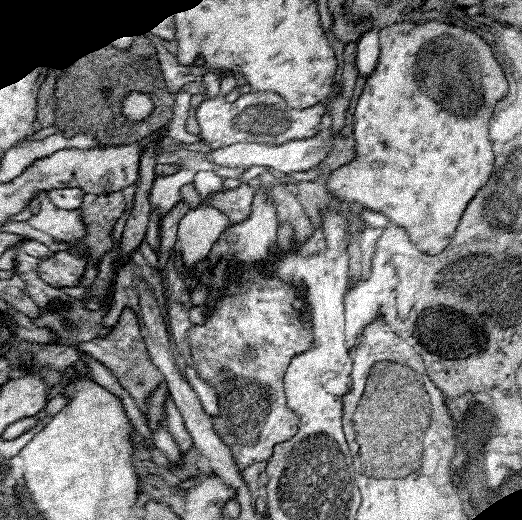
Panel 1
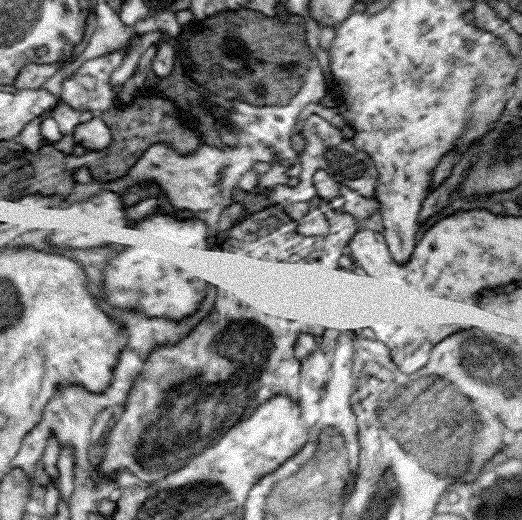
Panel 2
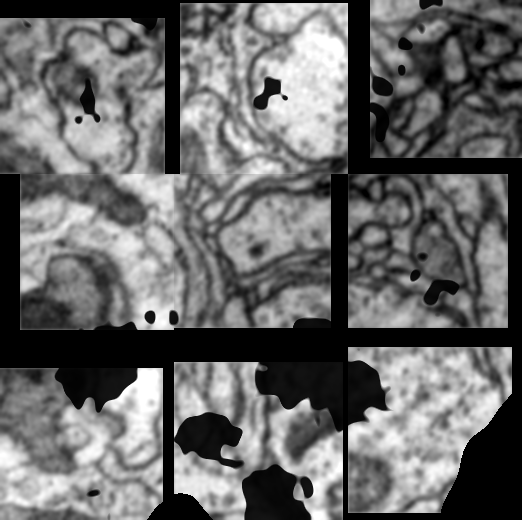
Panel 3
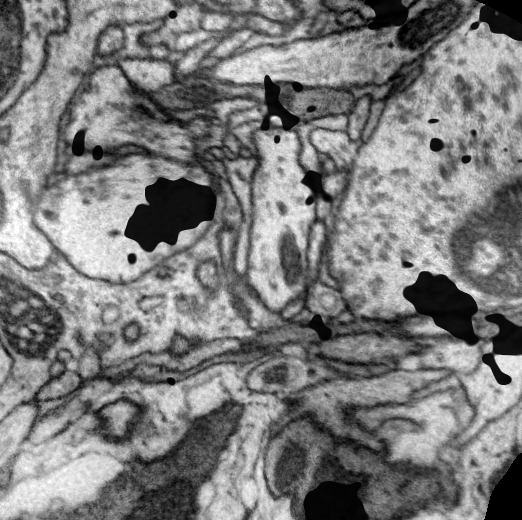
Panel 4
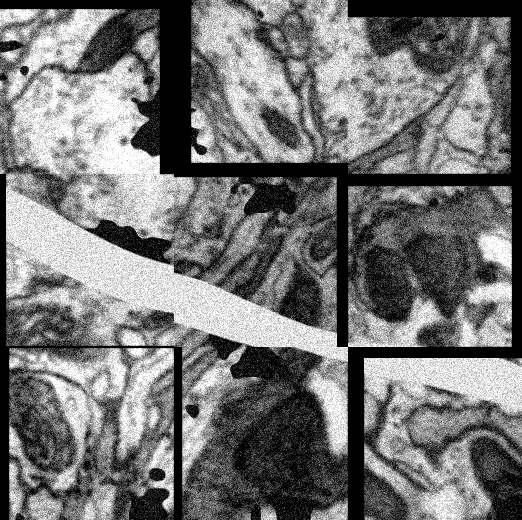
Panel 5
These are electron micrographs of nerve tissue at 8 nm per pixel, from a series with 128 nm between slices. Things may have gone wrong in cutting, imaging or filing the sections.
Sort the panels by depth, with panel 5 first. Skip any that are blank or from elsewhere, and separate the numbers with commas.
5, 4, 3, 2, 1

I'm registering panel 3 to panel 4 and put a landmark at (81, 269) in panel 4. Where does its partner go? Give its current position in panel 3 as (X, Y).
(261, 59)

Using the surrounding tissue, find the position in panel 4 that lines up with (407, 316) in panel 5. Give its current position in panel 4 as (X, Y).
(286, 484)

